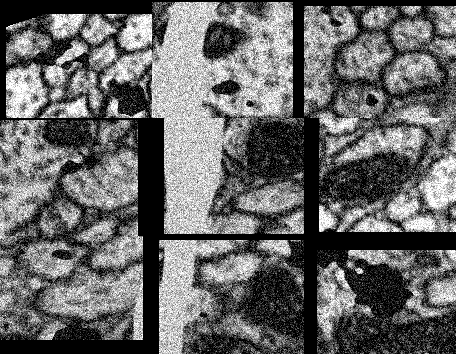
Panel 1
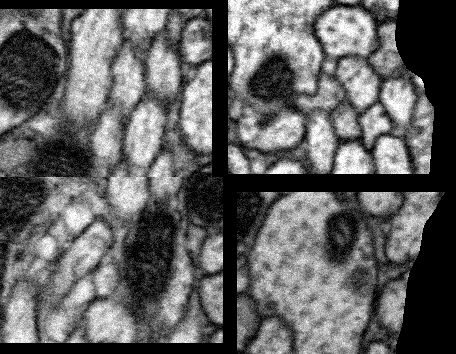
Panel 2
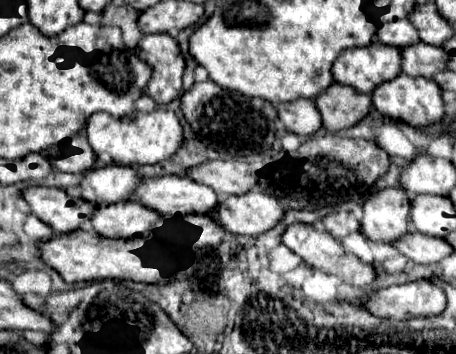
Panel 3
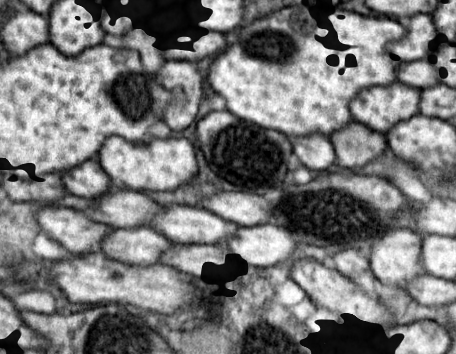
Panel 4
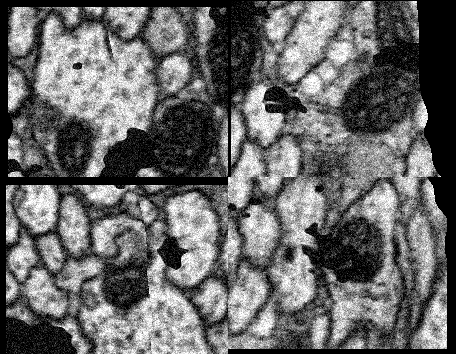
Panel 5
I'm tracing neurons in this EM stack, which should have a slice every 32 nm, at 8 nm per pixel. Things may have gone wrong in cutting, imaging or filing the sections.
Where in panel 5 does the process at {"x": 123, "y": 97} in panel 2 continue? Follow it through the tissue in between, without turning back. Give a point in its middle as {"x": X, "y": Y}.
{"x": 261, "y": 226}

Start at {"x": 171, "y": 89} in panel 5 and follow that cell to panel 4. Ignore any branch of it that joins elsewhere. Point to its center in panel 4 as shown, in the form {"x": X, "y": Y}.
{"x": 318, "y": 154}

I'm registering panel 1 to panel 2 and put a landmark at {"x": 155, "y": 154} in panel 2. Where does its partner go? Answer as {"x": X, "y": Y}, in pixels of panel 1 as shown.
{"x": 245, "y": 212}

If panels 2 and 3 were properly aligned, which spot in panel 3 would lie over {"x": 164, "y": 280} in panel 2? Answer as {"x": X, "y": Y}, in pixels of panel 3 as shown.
{"x": 331, "y": 164}

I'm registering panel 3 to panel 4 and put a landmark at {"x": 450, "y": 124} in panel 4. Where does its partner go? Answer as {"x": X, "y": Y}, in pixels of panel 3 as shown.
{"x": 436, "y": 83}

